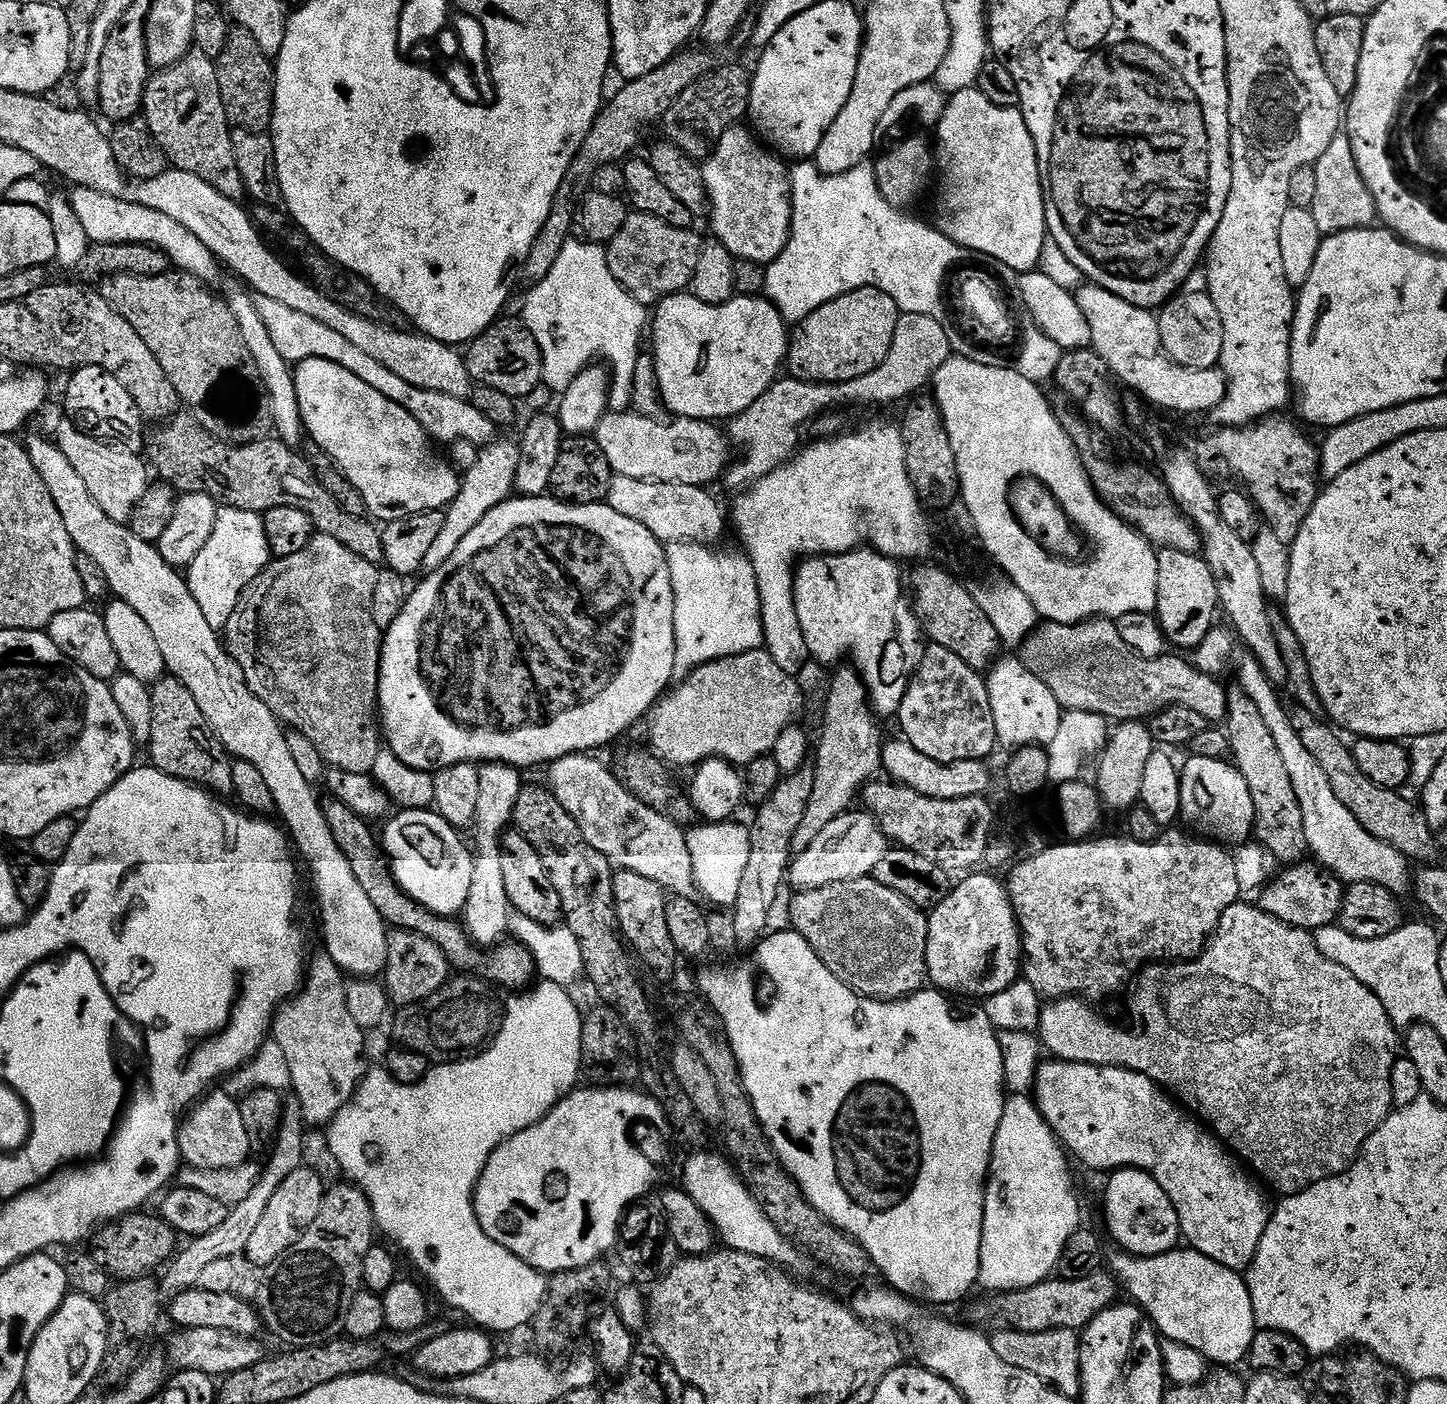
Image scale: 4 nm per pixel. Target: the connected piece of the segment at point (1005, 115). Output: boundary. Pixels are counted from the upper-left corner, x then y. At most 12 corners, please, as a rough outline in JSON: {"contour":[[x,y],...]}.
{"contour":[[975,86],[934,135],[935,227],[1018,274],[1048,223],[1019,108]]}

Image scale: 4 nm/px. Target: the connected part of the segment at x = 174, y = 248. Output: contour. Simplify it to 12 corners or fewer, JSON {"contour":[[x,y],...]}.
{"contour":[[73,187],[92,244],[149,244],[212,282],[216,256],[166,214]]}

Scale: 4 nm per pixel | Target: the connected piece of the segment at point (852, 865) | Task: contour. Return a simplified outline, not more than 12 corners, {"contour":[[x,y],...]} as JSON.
{"contour":[[844,812],[795,855],[801,892],[871,876],[890,851],[880,821]]}

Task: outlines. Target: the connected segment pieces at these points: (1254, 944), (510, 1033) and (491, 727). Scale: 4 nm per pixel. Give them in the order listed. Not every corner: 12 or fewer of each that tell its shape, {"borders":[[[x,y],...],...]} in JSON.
{"borders":[[[1232,904],[1135,977],[1129,1068],[1293,1196],[1393,1111],[1398,1030],[1309,929]],[[550,980],[480,1055],[369,1067],[326,1128],[377,1229],[476,1326],[545,1273],[476,1217],[490,1154],[582,1076]],[[496,506],[380,645],[414,770],[616,740],[674,680],[665,545]]]}

